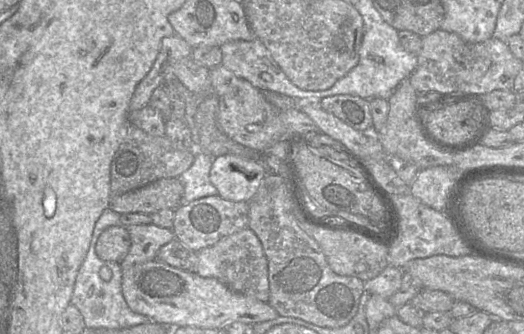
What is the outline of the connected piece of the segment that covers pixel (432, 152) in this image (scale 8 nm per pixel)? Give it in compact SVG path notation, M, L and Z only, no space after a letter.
M409 78L405 79L389 97L389 114L384 128L378 133L378 140L388 157L397 157L415 164L419 169L435 166L452 166L454 154L439 150L428 143L422 136L414 119L413 110L417 104L417 92Z

